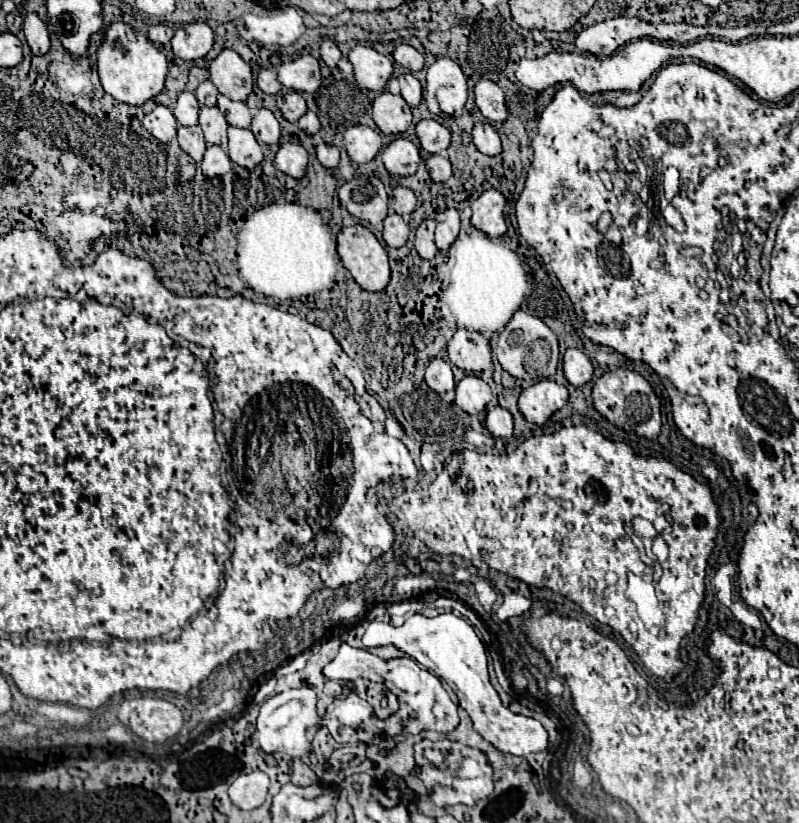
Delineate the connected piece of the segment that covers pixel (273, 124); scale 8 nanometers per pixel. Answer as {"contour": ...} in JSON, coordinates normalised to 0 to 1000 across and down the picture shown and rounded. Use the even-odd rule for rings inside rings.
{"contour":[[[333,131],[320,136],[320,141],[315,143],[313,158],[328,177],[343,177],[350,170],[350,151],[343,143],[343,139]]]}

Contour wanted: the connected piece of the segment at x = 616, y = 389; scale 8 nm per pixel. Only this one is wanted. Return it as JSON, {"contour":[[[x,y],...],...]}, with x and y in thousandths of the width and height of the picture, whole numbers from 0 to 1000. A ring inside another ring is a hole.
{"contour":[[[773,447],[751,457],[741,471],[741,491],[751,505],[756,505],[763,515],[783,525],[793,525],[811,535],[821,532],[826,525],[826,486],[819,479],[819,474],[814,474],[814,467],[791,450]]]}

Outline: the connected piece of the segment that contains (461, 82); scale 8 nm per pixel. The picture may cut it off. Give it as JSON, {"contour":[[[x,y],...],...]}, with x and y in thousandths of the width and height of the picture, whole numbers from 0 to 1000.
{"contour":[[[548,70],[533,90],[533,126],[548,141],[578,141],[586,119],[583,92],[563,70]]]}

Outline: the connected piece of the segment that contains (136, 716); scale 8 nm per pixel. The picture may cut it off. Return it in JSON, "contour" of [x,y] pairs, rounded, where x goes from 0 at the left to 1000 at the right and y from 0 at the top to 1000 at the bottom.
{"contour":[[[193,846],[155,851],[148,863],[148,875],[183,902],[208,902],[228,887],[228,865]]]}

